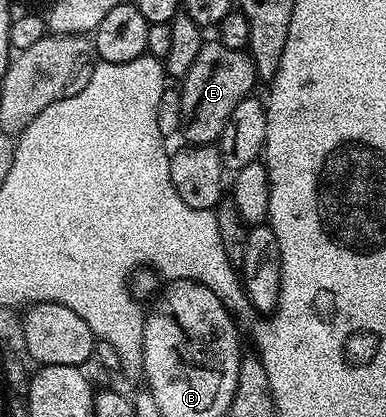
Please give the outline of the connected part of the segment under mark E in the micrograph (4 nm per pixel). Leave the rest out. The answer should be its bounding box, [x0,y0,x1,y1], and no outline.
[180,42,259,145]

